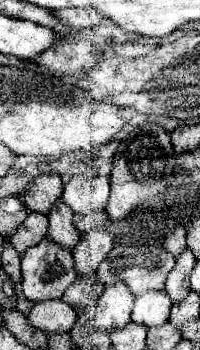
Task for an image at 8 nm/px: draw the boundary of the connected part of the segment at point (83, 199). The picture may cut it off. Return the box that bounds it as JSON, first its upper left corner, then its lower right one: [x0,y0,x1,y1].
[63,176,109,214]

